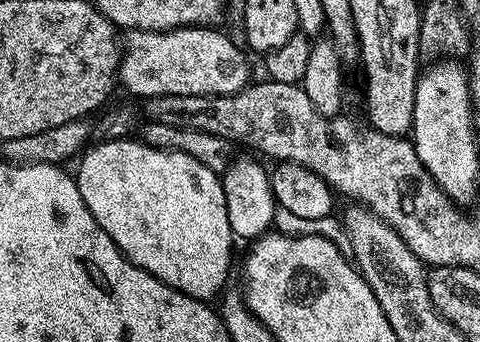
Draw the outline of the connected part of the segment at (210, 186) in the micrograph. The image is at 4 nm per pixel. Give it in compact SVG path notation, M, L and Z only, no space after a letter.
M126 139L92 144L82 154L78 165L79 173L74 174L74 179L81 191L81 199L85 199L85 207L89 207L93 219L97 219L97 223L105 231L105 235L109 235L109 239L113 239L113 243L117 243L117 247L125 254L128 261L133 262L133 264L145 271L149 271L149 275L161 279L161 283L165 283L169 287L173 287L198 301L210 302L211 297L216 296L215 298L218 298L224 292L225 286L223 284L226 283L227 276L231 273L231 248L237 245L237 238L229 227L229 211L225 211L227 196L223 190L220 174L214 173L209 167L205 167L205 163L197 163L197 159L193 159L193 155L170 153L168 149L149 147L142 139Z

